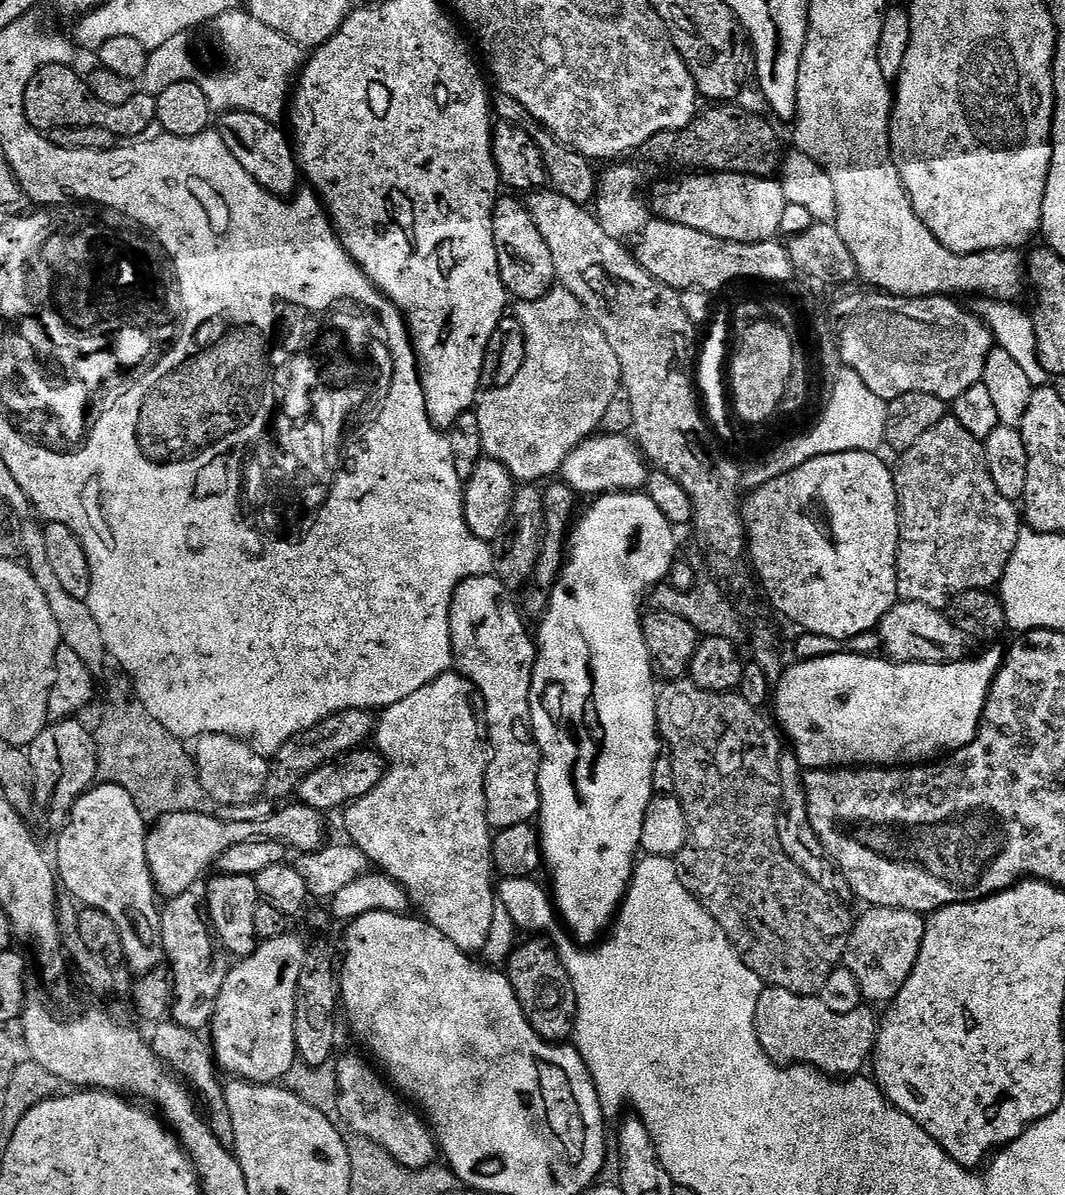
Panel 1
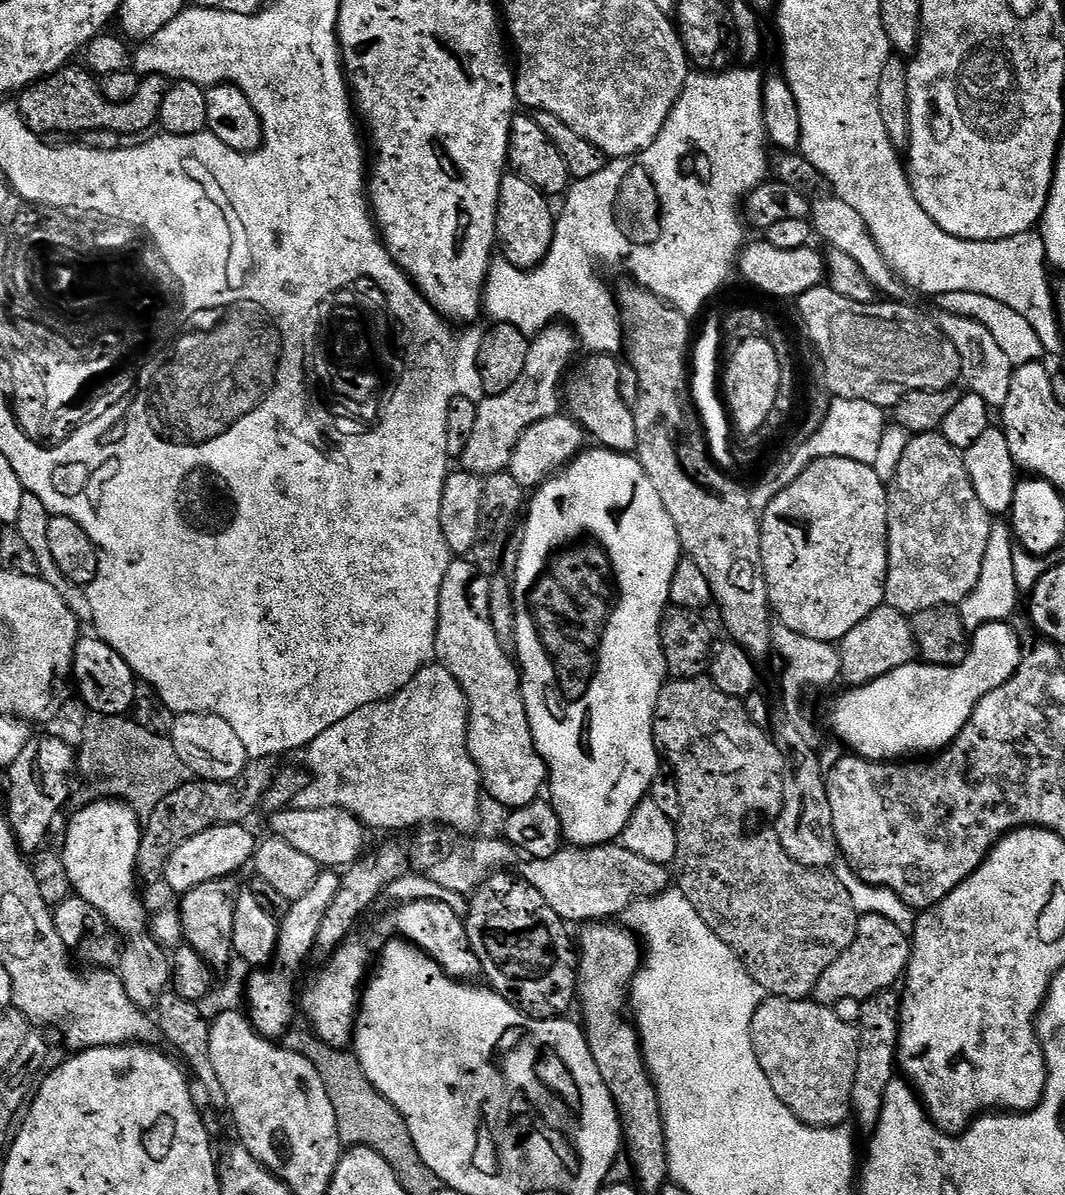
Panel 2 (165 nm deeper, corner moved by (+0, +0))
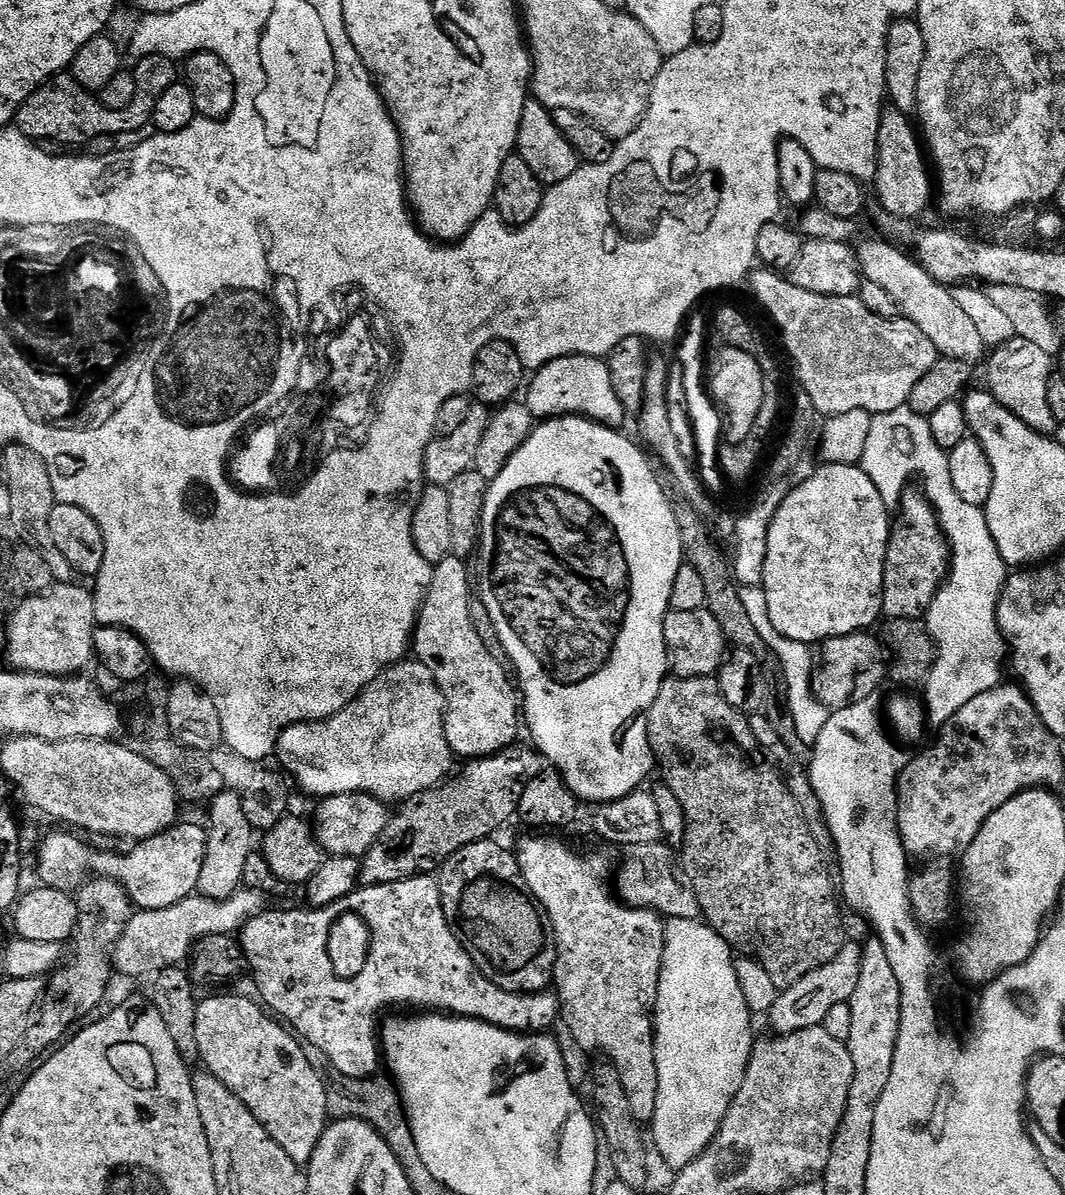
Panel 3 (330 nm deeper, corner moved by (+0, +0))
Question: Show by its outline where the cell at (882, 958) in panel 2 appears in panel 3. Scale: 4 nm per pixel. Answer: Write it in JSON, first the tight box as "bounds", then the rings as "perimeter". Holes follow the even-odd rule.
{"bounds":[770,942,863,1036],"perimeter":[[[845,942],[838,950],[838,954],[826,966],[806,974],[794,986],[783,989],[779,998],[774,1002],[770,1019],[772,1019],[772,1032],[785,1036],[794,1034],[798,1030],[819,1028],[824,1023],[826,1014],[839,1003],[849,1003],[855,987],[858,986],[859,971],[862,968],[863,954],[859,943]]]}

